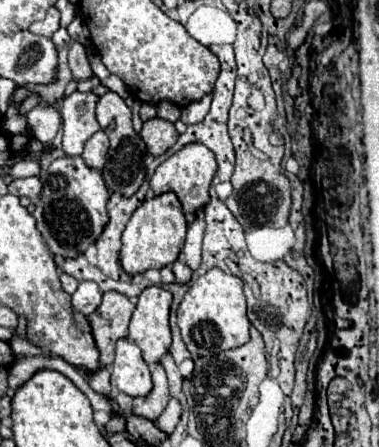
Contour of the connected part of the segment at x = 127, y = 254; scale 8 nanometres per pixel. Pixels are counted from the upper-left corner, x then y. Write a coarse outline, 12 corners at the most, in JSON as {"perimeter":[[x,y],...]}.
{"perimeter":[[174,193],[146,199],[122,233],[128,275],[172,265],[186,241]]}

